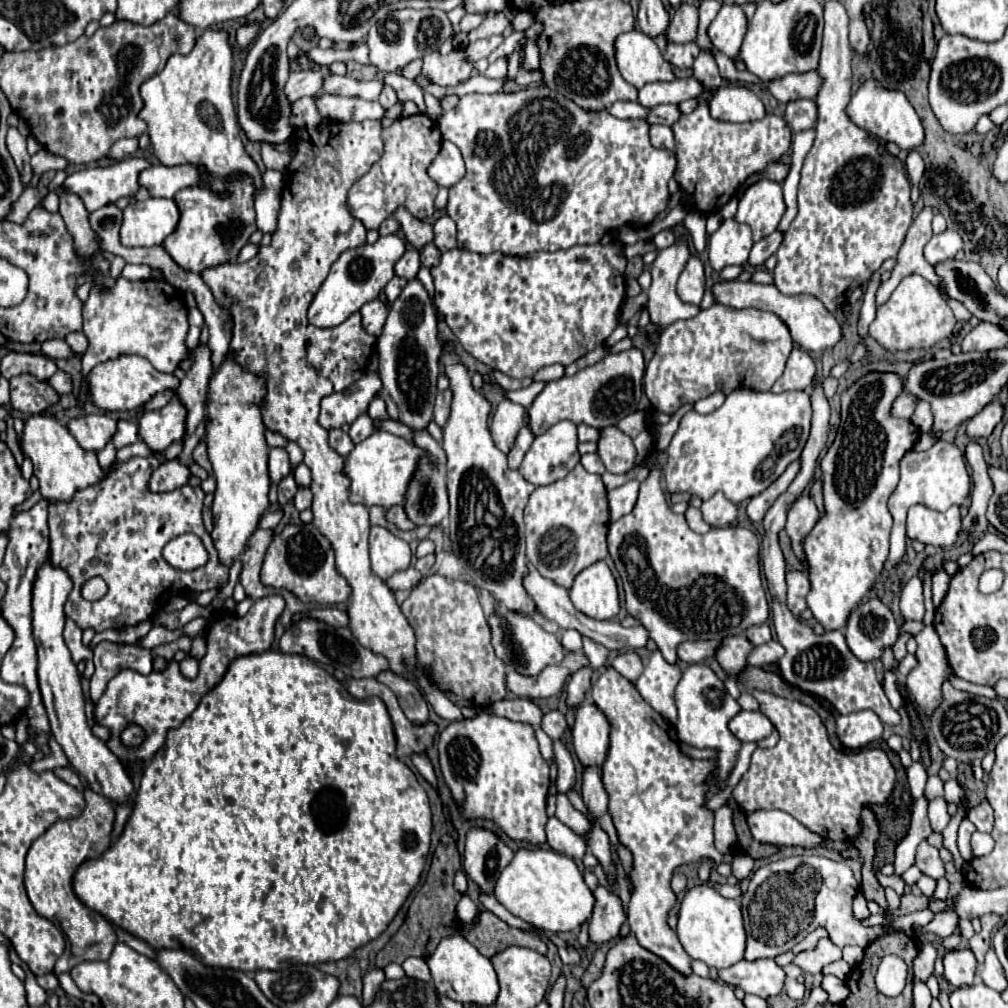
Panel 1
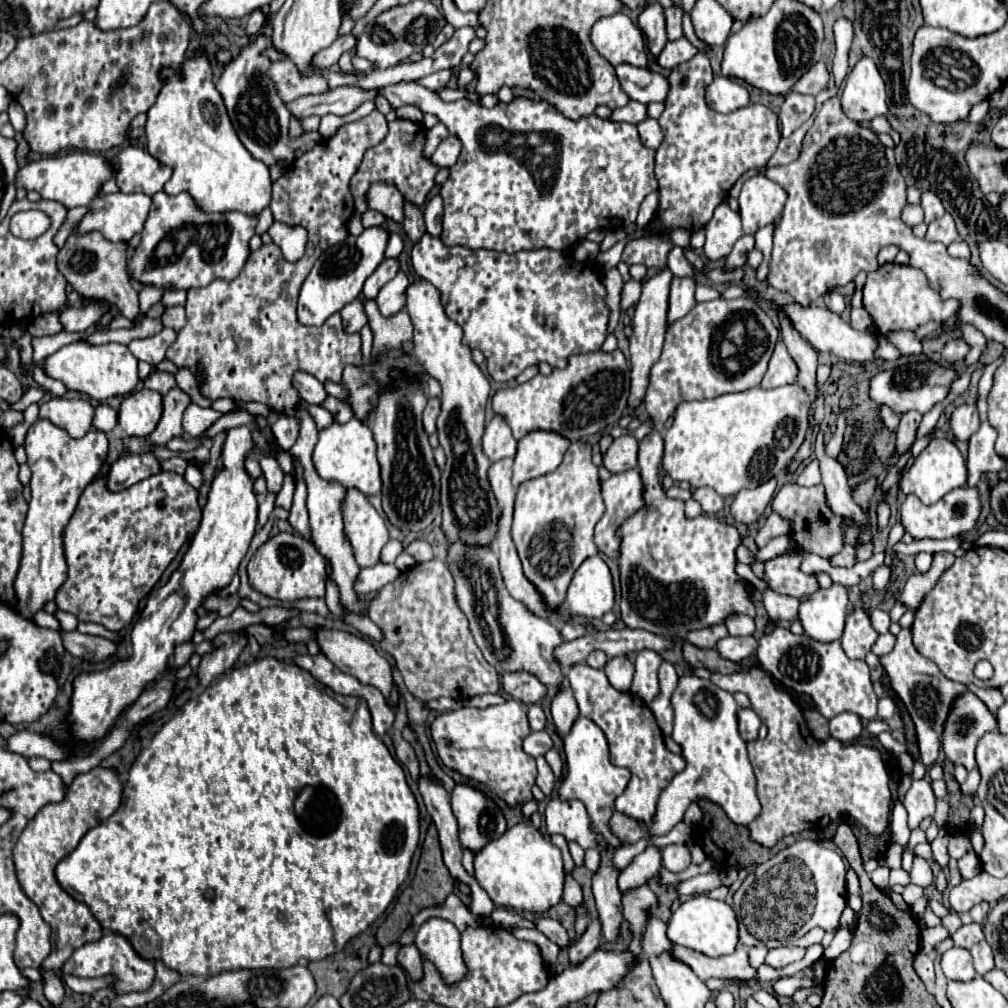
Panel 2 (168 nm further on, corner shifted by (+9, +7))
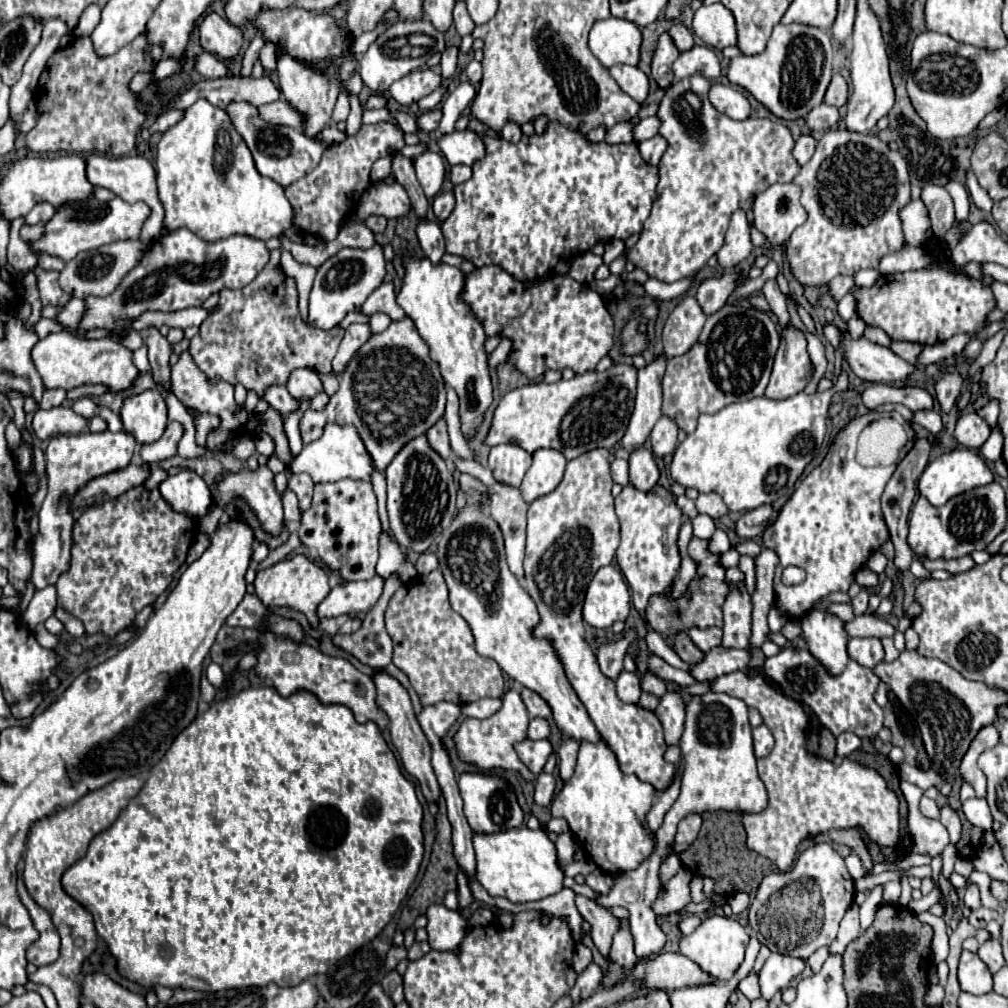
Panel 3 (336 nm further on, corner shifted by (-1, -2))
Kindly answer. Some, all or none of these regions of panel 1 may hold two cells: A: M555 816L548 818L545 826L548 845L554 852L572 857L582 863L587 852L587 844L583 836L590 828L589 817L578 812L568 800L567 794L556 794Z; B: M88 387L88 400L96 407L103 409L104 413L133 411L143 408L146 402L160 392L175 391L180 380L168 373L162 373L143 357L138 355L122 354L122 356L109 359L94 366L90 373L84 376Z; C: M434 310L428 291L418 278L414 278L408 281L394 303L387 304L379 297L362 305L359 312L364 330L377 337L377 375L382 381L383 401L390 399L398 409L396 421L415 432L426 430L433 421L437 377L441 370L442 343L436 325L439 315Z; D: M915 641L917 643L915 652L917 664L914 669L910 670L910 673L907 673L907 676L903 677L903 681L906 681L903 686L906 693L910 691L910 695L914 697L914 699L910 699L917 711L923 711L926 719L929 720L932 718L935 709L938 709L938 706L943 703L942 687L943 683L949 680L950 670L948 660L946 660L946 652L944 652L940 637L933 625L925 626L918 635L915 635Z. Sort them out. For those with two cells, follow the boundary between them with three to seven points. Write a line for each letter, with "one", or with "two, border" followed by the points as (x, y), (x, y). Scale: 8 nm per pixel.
A: two, border (554, 816), (568, 826), (582, 836)
B: one
C: two, border (389, 304), (387, 317), (378, 338)
D: one

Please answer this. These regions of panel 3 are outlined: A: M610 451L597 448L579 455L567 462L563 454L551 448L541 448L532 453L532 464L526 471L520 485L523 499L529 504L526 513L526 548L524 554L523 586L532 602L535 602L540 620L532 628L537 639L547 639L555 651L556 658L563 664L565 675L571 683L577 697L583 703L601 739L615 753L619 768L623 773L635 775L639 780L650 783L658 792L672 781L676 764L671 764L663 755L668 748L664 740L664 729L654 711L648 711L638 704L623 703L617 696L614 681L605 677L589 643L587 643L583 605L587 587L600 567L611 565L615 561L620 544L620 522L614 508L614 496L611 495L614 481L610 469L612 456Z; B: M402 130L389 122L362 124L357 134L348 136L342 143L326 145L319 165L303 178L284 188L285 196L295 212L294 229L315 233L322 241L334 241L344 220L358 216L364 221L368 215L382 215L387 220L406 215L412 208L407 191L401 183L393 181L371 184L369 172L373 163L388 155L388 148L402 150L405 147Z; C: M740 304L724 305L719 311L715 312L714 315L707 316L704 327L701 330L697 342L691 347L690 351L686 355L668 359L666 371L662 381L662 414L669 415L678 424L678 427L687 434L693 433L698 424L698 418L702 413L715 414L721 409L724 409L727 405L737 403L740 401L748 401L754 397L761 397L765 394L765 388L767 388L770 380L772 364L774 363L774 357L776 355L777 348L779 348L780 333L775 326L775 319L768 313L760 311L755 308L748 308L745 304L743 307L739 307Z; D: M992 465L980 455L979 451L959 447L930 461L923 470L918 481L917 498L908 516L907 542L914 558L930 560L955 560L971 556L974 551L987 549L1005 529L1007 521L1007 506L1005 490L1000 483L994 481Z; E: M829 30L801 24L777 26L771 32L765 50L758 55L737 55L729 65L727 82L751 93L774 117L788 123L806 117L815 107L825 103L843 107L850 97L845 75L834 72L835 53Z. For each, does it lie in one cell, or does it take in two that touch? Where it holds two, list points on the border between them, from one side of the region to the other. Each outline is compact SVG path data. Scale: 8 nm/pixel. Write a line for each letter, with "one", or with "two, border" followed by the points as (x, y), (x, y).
A: two, border (567, 462), (558, 484), (547, 494), (535, 498), (530, 504)
B: two, border (370, 183), (358, 199), (355, 214)
C: one
D: two, border (993, 481), (951, 496), (939, 506), (935, 506), (924, 496), (917, 495)
E: two, border (834, 72), (826, 88), (824, 101)

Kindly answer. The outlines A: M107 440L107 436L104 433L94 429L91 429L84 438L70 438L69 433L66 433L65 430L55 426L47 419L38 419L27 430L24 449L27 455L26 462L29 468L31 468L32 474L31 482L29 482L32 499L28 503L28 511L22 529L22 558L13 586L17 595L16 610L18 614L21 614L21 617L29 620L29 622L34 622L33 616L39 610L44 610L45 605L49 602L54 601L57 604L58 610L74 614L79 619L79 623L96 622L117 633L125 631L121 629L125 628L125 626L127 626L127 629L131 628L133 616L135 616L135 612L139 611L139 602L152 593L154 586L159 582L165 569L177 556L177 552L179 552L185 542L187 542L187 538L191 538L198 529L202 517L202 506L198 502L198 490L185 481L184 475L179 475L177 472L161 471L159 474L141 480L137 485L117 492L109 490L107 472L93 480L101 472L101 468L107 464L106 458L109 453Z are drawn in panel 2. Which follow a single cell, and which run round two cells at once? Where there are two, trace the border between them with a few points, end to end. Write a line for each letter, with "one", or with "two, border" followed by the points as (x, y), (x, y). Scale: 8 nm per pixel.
A: two, border (92, 479), (82, 490), (76, 508), (62, 530), (67, 574), (54, 600)

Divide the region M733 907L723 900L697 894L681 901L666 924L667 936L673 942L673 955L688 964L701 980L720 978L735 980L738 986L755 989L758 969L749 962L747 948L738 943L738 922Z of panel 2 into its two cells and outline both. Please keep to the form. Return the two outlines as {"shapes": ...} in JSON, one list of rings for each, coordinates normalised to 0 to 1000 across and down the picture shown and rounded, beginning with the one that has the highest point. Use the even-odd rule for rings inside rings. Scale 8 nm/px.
{"shapes":[[[[691,887],[677,893],[674,901],[668,904],[666,913],[661,917],[661,926],[669,938],[696,944],[696,946],[705,948],[705,950],[713,950],[726,946],[733,937],[731,914],[727,900],[721,895],[704,891],[700,887]]],[[[732,937],[730,942],[722,948],[705,950],[696,944],[685,942],[679,938],[669,938],[668,947],[672,951],[683,956],[688,964],[695,972],[699,973],[705,970],[714,970],[715,972],[729,972],[732,978],[749,981],[753,973],[752,961],[743,954],[741,940]]]]}

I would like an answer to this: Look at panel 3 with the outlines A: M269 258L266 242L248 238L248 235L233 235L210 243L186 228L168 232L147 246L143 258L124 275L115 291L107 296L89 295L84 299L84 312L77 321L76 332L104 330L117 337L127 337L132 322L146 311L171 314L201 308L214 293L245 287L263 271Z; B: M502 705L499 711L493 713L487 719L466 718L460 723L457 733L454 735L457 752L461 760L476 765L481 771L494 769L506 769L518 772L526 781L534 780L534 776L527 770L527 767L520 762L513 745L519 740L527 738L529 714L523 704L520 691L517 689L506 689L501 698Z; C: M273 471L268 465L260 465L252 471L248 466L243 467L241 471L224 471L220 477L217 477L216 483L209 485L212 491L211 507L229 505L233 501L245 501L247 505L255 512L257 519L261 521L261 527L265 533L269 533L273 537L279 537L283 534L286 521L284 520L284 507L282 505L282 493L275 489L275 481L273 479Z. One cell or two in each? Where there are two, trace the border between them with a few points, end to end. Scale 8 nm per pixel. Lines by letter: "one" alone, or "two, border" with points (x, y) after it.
A: one
B: one
C: one

